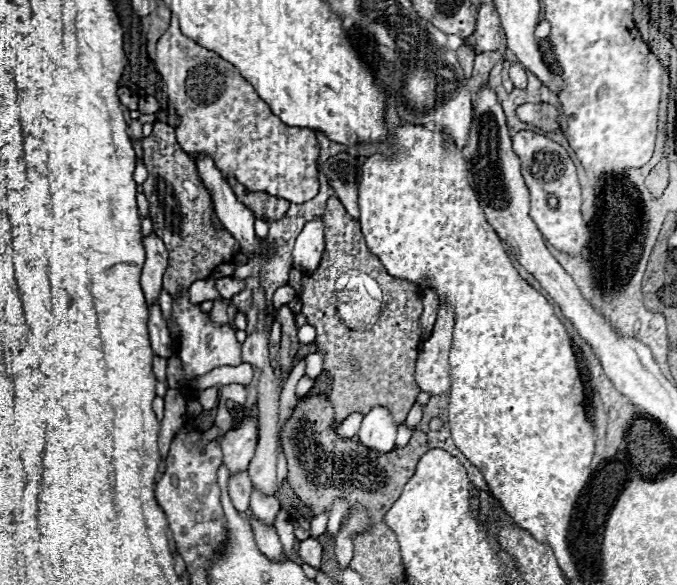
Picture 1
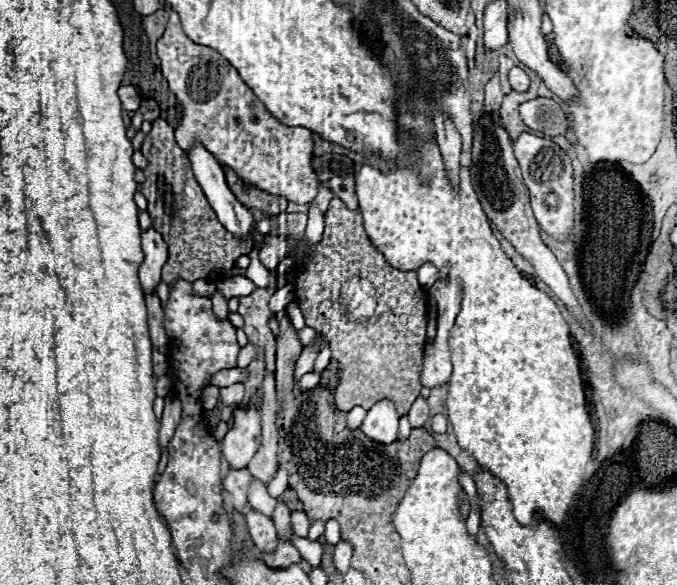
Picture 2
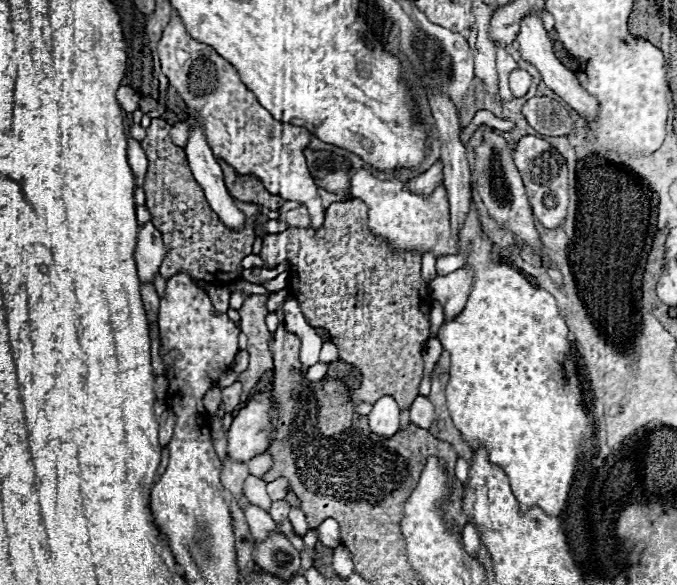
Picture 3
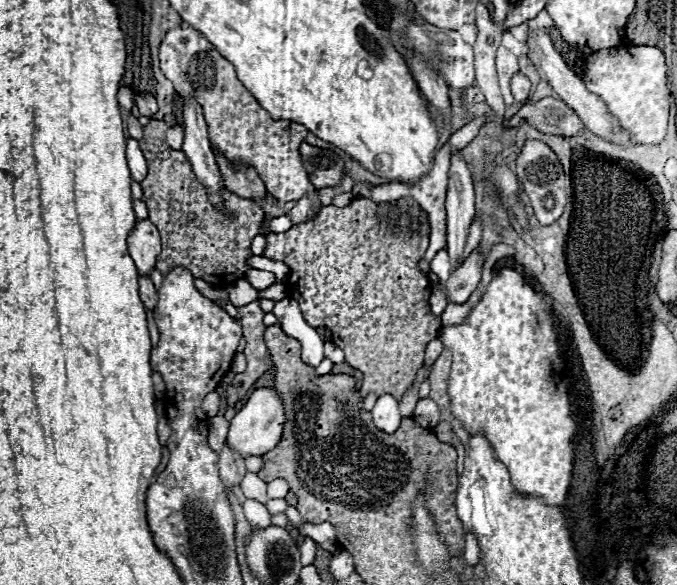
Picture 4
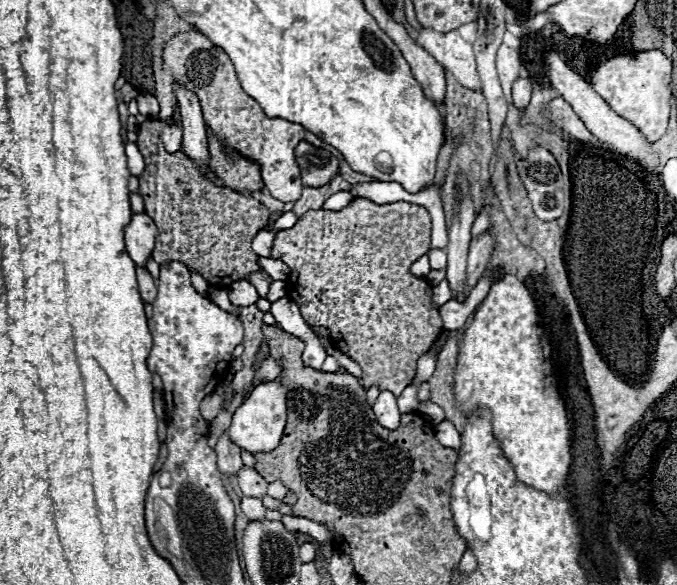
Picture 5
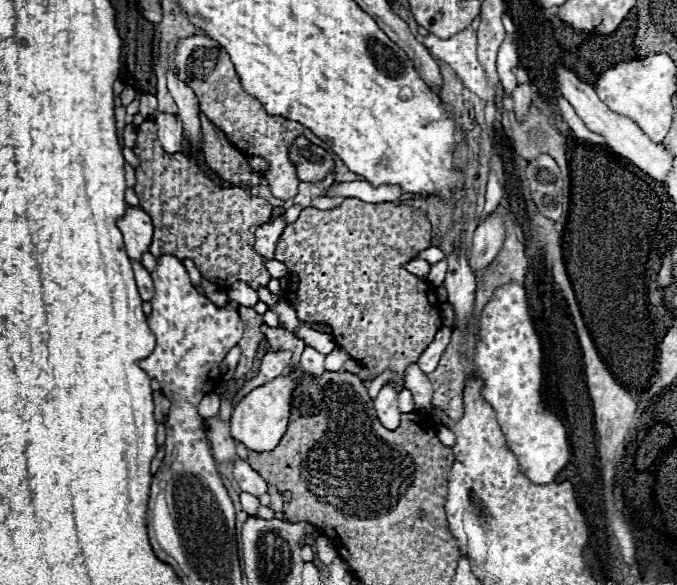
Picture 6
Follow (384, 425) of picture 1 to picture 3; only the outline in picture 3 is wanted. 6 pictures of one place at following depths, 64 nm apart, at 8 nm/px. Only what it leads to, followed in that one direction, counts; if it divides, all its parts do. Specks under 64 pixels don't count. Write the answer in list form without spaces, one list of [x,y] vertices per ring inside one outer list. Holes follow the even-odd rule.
[[[382,396],[368,414],[368,426],[374,434],[384,438],[392,438],[398,432],[398,416],[400,408],[392,396]]]

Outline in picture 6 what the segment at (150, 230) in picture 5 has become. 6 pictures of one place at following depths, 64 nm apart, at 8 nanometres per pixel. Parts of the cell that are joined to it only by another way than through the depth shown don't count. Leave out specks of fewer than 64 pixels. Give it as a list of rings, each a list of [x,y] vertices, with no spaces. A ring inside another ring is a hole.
[[[128,206],[126,216],[118,220],[118,228],[124,234],[124,244],[126,244],[128,256],[132,260],[140,262],[142,254],[148,252],[148,246],[150,246],[152,234],[154,234],[154,226],[152,226],[150,216],[140,208]]]

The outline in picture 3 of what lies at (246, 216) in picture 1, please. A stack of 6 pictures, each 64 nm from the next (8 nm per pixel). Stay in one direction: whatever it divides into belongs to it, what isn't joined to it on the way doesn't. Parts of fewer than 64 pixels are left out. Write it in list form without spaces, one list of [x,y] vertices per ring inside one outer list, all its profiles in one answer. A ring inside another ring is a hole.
[[[196,124],[192,128],[184,150],[188,156],[188,164],[192,168],[192,174],[194,174],[196,182],[204,188],[206,200],[210,202],[212,210],[220,216],[224,226],[228,226],[230,230],[242,230],[246,224],[246,216],[236,206],[236,200],[230,196],[228,188],[224,186],[224,176],[222,176],[220,164],[214,158],[210,146],[206,144],[200,124]]]

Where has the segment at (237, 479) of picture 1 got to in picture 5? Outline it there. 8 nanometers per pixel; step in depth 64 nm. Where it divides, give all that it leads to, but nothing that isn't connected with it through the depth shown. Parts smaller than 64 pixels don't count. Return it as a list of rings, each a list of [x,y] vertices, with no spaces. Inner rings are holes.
[[[224,432],[220,438],[218,438],[218,444],[216,444],[216,454],[218,454],[218,470],[230,478],[230,476],[236,476],[240,470],[242,470],[242,460],[240,460],[240,448],[236,444],[230,442],[228,434]]]

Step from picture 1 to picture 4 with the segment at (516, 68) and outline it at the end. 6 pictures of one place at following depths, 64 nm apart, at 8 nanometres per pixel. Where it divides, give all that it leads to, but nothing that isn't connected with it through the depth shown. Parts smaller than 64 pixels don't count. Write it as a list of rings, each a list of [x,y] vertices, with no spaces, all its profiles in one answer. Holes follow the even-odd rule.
[[[522,72],[514,74],[510,86],[512,86],[512,94],[514,94],[516,102],[522,102],[522,100],[528,98],[528,92],[530,92],[530,80],[528,80],[528,76],[524,76]]]

